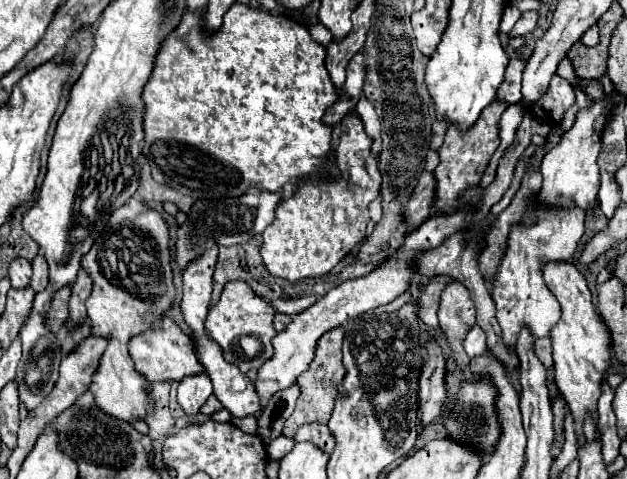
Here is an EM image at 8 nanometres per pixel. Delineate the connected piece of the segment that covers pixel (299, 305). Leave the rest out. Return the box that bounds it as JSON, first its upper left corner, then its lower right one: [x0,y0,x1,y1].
[272,295,316,317]

